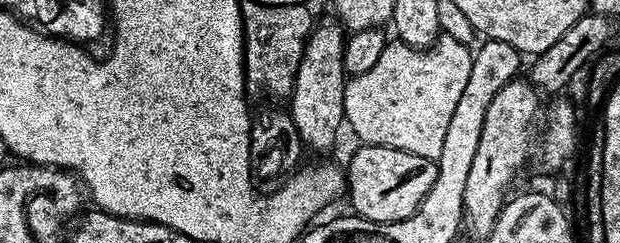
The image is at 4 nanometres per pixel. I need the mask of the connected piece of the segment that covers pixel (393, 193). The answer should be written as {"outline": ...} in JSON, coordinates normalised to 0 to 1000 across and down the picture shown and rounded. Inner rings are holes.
{"outline":[[[584,593],[577,601],[577,613],[565,642],[565,679],[556,679],[555,691],[555,757],[561,778],[561,807],[565,790],[565,840],[573,877],[589,897],[589,905],[598,905],[600,914],[645,914],[652,897],[658,897],[674,852],[677,831],[684,831],[684,815],[690,798],[690,782],[697,782],[697,765],[703,749],[703,716],[706,712],[705,671],[690,650],[677,650],[677,634],[658,634],[652,617],[632,617],[626,601],[600,601],[598,593]]]}

